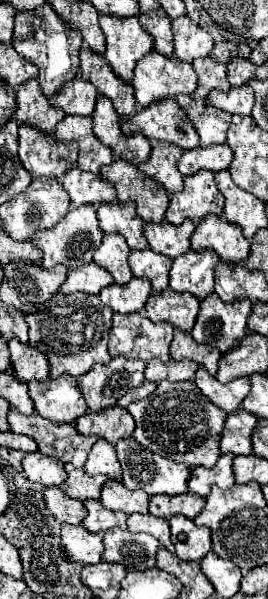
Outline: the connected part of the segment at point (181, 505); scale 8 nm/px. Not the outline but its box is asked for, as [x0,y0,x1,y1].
[149,491,205,519]

